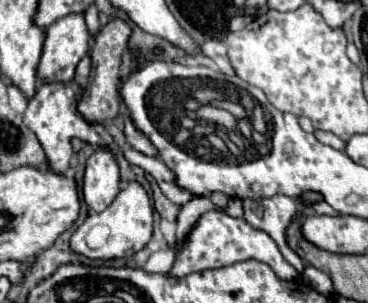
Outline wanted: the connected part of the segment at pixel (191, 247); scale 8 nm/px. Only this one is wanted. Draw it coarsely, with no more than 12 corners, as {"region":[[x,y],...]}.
{"region":[[222,211],[172,245],[168,277],[250,259],[284,281],[298,271],[270,235]]}

